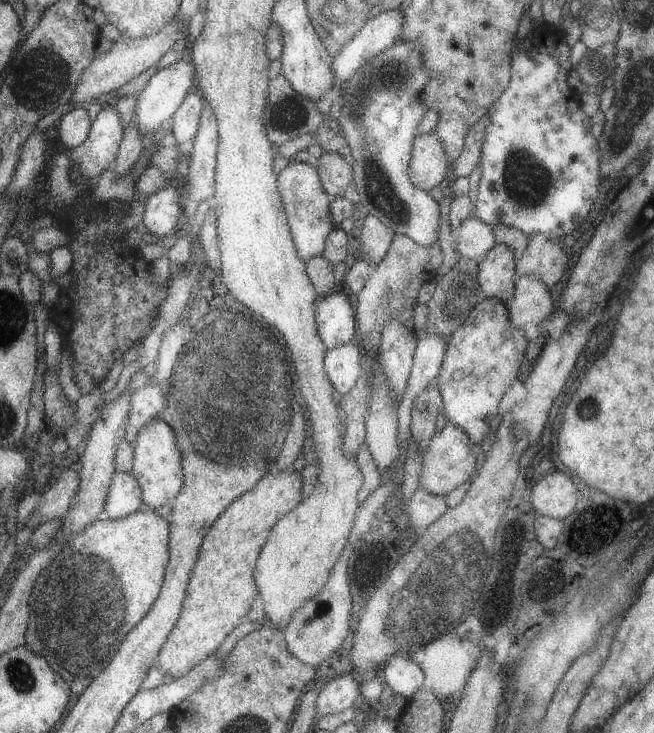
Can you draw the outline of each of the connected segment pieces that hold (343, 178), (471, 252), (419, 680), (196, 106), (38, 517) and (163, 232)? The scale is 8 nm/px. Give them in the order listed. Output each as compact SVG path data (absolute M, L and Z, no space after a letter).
M321 152L321 156L315 158L313 168L317 172L321 190L331 198L343 198L347 186L353 182L351 162L339 154Z
M467 218L459 224L459 228L453 234L455 248L461 254L461 258L479 262L495 244L493 228L485 226L483 222L475 218Z
M393 656L387 660L385 666L381 666L381 676L385 686L391 690L391 694L401 698L411 698L417 690L423 688L423 672L417 664L413 664L407 656Z
M191 90L183 102L179 104L179 108L173 112L171 116L171 134L173 134L173 140L177 144L183 144L183 142L191 142L197 128L199 128L199 118L201 118L201 110L203 110L205 102L201 98L199 92Z
M63 470L61 476L53 482L53 486L49 484L41 496L39 502L35 506L35 510L29 514L29 518L25 522L17 522L17 530L35 530L37 526L45 524L45 522L55 522L61 516L67 514L67 510L71 510L71 500L75 498L79 490L79 474L75 474L73 470Z
M167 184L159 192L143 200L141 226L145 228L145 234L159 240L173 234L179 214L183 214L181 202L183 202L183 192L173 184Z

